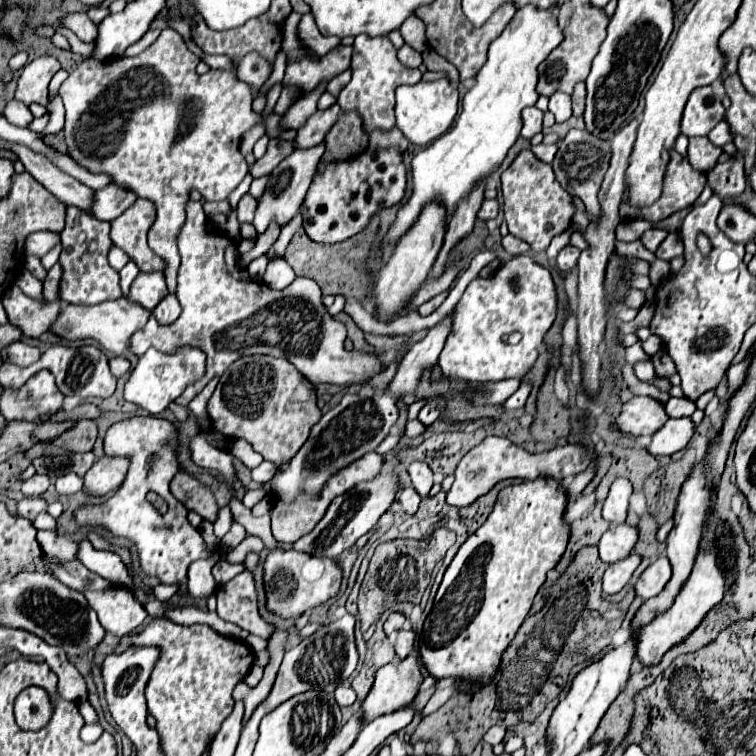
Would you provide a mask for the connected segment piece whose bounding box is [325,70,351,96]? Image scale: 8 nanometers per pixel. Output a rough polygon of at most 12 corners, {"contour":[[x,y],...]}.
{"contour":[[351,70],[335,76],[327,84],[327,92],[339,96],[349,84]]}

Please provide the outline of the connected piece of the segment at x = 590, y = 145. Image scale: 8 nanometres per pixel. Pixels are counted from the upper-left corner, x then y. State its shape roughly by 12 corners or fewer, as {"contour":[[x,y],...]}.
{"contour":[[569,130],[553,160],[557,182],[587,212],[611,160],[607,140]]}

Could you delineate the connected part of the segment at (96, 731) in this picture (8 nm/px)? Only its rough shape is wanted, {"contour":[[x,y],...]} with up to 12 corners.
{"contour":[[85,724],[81,728],[83,742],[95,742],[103,734],[99,724]]}

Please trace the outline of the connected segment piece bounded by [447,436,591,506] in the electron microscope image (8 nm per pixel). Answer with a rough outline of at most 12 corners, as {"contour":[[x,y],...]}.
{"contour":[[487,436],[455,470],[447,504],[469,506],[507,478],[563,480],[591,454],[579,442],[529,454]]}

